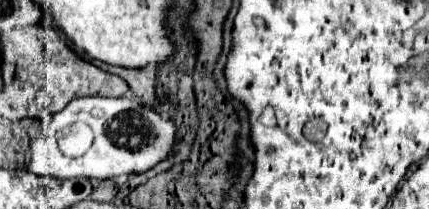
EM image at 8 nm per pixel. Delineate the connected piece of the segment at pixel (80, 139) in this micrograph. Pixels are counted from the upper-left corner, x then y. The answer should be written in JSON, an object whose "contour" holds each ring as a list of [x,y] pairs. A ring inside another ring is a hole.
{"contour":[[[77,98],[69,102],[69,106],[61,112],[35,112],[33,116],[25,118],[36,121],[37,132],[30,133],[30,125],[27,126],[29,138],[31,138],[27,150],[27,164],[25,168],[38,176],[53,176],[53,178],[99,178],[107,180],[121,174],[143,174],[157,166],[159,162],[171,158],[177,154],[177,126],[171,120],[165,120],[159,116],[153,108],[143,106],[139,100],[129,98]],[[55,134],[61,134],[61,148],[55,138]]]}

